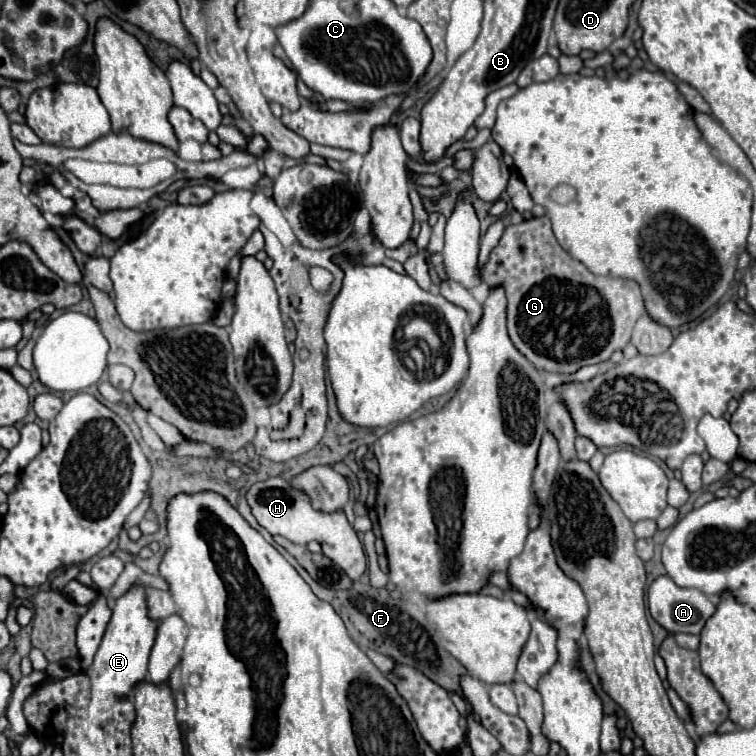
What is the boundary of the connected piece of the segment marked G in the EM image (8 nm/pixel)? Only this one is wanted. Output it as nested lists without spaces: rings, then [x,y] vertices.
[[[531,217],[529,221],[521,221],[519,225],[509,225],[499,241],[499,245],[491,251],[489,255],[489,261],[487,265],[483,267],[483,281],[489,285],[489,287],[495,287],[495,285],[503,285],[505,287],[505,293],[507,293],[507,329],[509,329],[509,337],[513,341],[513,345],[537,367],[537,369],[543,369],[543,371],[555,371],[555,373],[575,373],[579,367],[583,365],[591,365],[591,363],[601,363],[601,361],[609,361],[611,353],[615,349],[623,349],[631,337],[631,329],[635,325],[635,321],[643,315],[645,307],[643,307],[643,297],[641,297],[641,289],[635,281],[631,279],[617,279],[617,277],[609,277],[609,275],[595,275],[591,273],[581,261],[573,259],[555,239],[553,231],[551,231],[551,223],[547,221],[547,217]]]

